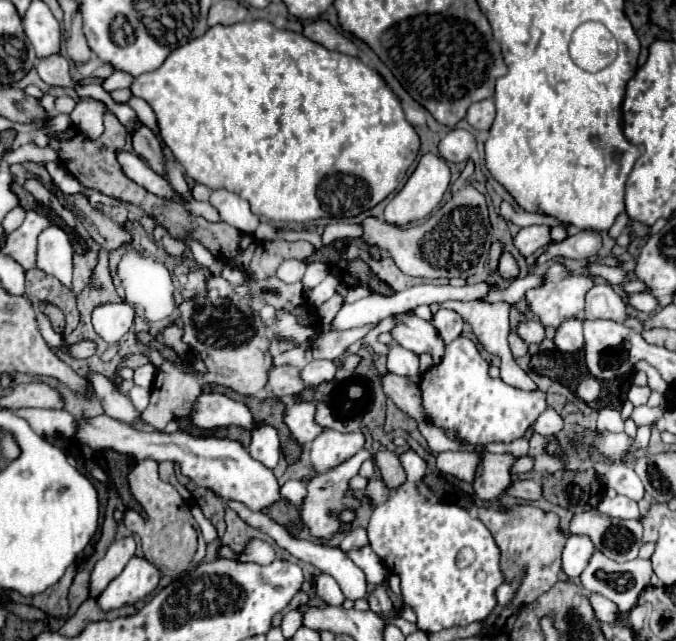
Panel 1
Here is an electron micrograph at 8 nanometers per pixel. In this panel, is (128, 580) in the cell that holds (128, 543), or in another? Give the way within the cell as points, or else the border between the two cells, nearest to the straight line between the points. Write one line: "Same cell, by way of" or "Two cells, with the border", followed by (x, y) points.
Two cells, with the border (97, 599), (106, 589), (106, 586), (116, 576), (119, 576), (128, 565), (128, 562), (138, 554)

